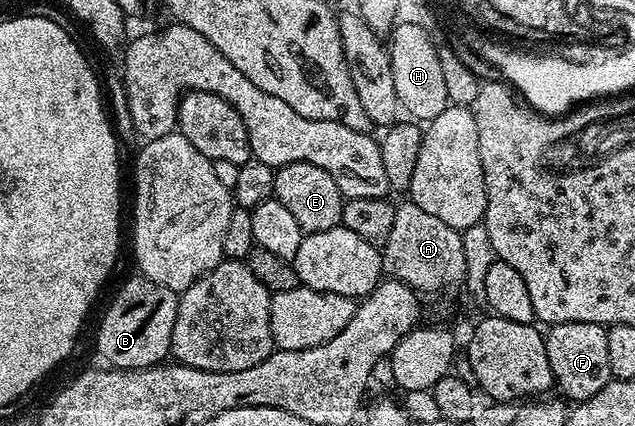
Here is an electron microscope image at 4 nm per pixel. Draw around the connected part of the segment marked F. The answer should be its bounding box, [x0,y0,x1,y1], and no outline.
[544,322,614,402]

